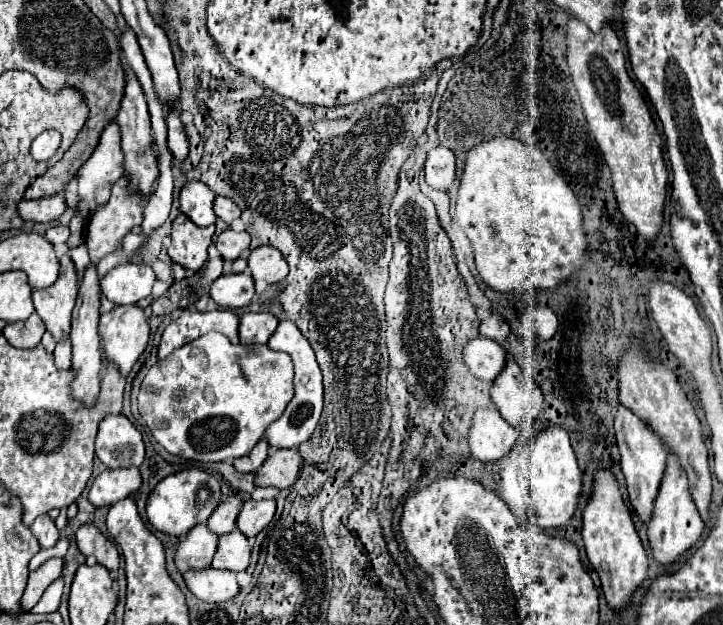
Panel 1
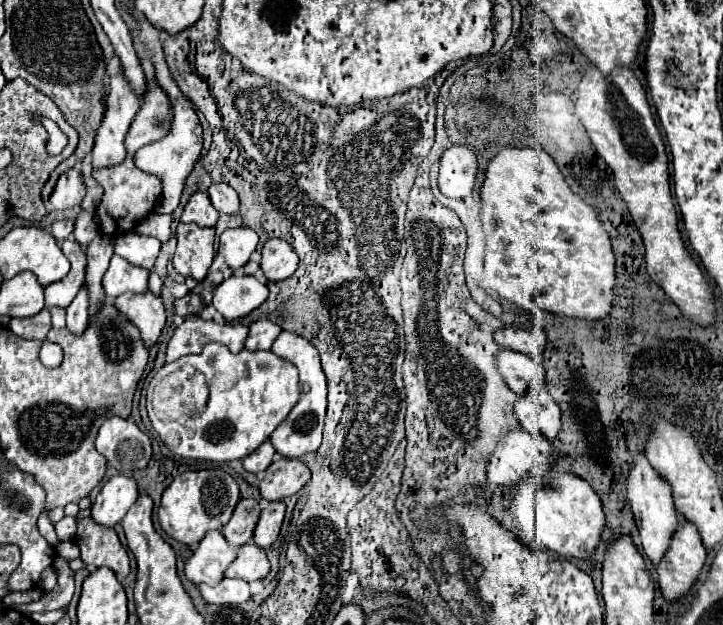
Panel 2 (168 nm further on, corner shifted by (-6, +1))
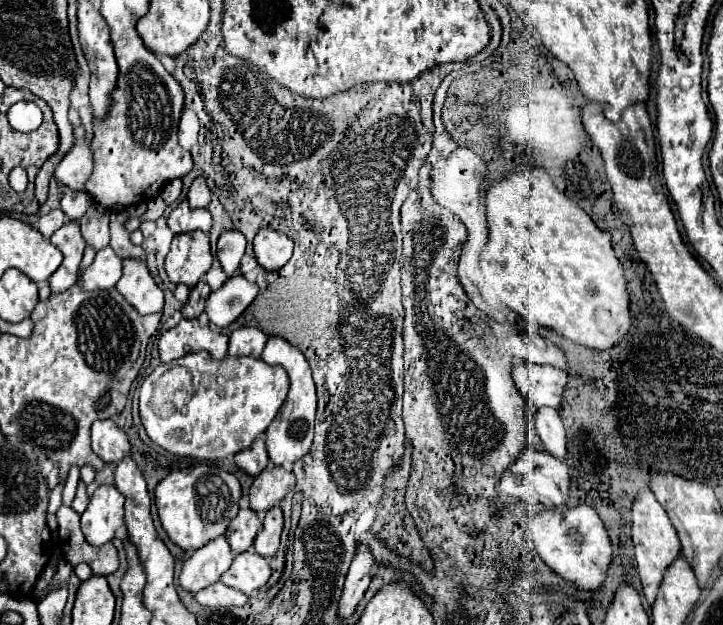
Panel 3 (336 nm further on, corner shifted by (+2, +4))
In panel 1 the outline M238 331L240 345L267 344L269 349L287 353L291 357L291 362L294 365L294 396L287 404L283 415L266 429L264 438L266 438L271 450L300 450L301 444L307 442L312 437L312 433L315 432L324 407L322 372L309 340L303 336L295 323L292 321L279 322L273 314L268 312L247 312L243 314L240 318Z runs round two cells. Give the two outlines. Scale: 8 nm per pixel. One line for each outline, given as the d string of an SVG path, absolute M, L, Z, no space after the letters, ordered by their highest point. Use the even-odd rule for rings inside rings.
M247 312L240 318L240 345L267 344L278 327L279 320L268 312Z
M281 321L273 332L269 342L269 349L284 352L291 357L294 365L294 396L287 404L285 411L277 421L271 423L266 429L264 438L267 444L273 449L294 449L300 450L304 444L312 437L316 425L320 420L324 407L324 383L322 372L317 364L315 353L309 344L309 340L303 336L297 325L292 321Z

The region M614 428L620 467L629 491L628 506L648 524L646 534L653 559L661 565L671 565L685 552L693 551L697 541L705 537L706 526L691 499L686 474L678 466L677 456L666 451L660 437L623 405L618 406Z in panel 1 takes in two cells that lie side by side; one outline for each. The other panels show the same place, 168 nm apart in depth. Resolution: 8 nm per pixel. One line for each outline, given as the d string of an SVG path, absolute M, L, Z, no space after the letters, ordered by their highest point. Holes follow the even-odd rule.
M623 405L618 406L614 428L615 445L620 452L620 467L623 475L625 475L627 491L629 491L628 506L643 523L649 524L652 520L655 500L665 474L668 452L662 445L660 437Z
M668 452L667 465L662 483L657 494L652 520L650 520L647 529L647 538L653 559L661 565L671 565L685 552L693 551L697 541L705 535L705 524L699 516L697 506L693 504L688 491L688 480L686 474L678 466L677 456Z

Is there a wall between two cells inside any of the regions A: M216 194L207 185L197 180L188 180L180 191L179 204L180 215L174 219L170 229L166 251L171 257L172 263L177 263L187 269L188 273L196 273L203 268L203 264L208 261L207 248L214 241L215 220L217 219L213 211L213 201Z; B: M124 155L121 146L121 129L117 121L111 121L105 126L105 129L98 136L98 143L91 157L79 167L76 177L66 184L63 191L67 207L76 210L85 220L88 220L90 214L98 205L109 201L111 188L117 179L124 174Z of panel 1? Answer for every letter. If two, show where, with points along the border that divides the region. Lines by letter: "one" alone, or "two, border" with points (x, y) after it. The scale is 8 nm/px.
A: two, border (180, 213), (182, 212), (194, 224), (199, 226), (214, 224)
B: two, border (76, 177), (77, 195), (79, 198), (77, 210)

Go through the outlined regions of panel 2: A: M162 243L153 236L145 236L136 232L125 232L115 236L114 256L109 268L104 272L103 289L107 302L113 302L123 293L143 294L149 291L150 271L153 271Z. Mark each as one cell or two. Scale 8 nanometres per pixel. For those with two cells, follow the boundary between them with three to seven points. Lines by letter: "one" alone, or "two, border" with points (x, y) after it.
A: two, border (114, 255), (123, 257), (131, 264), (143, 266), (149, 271)

